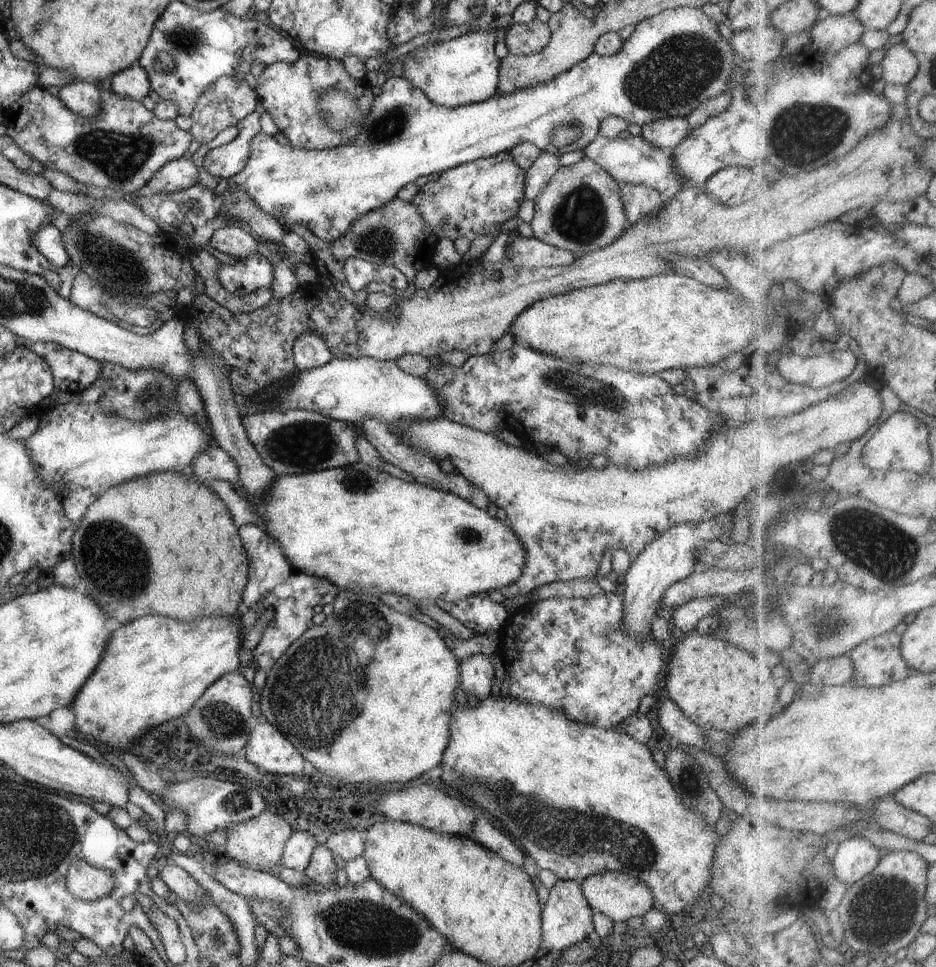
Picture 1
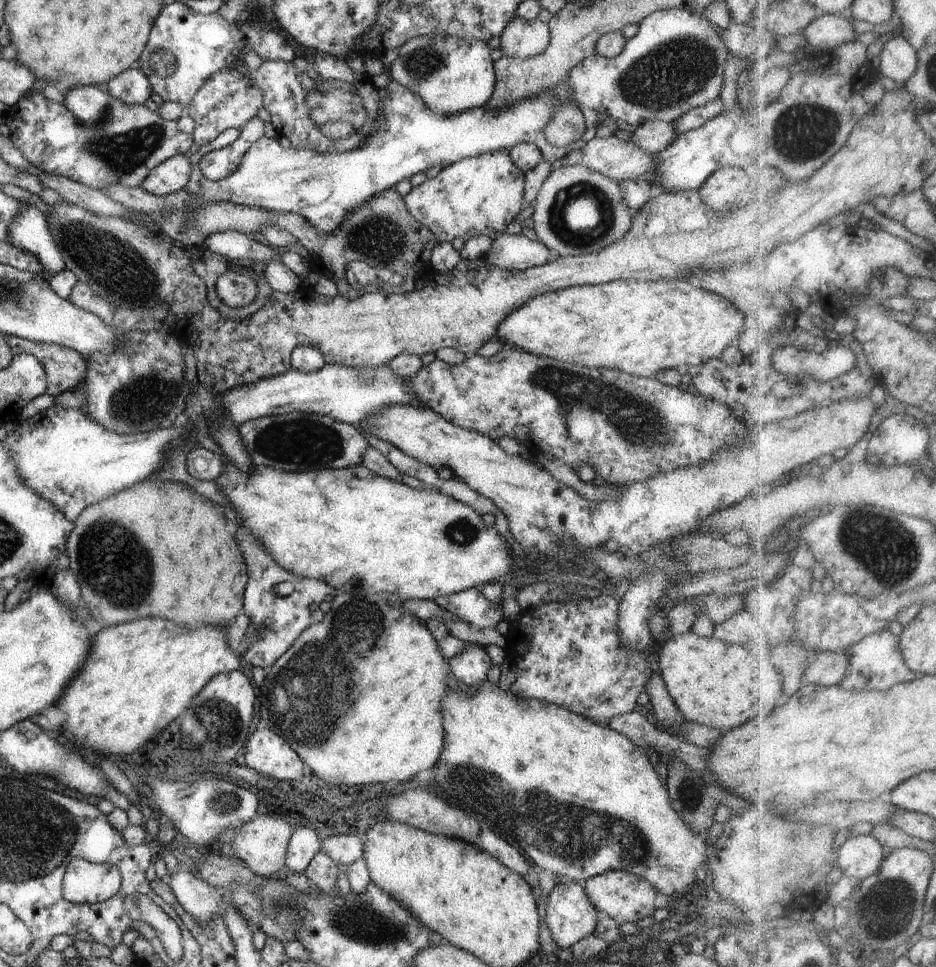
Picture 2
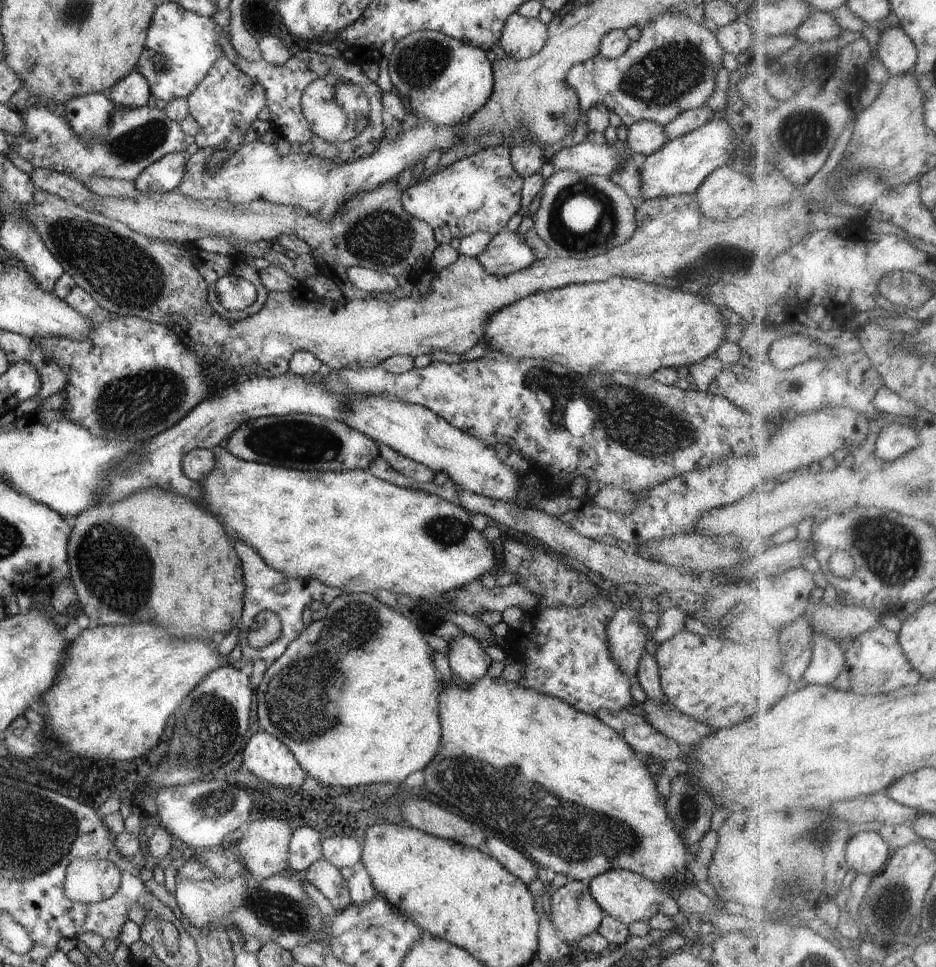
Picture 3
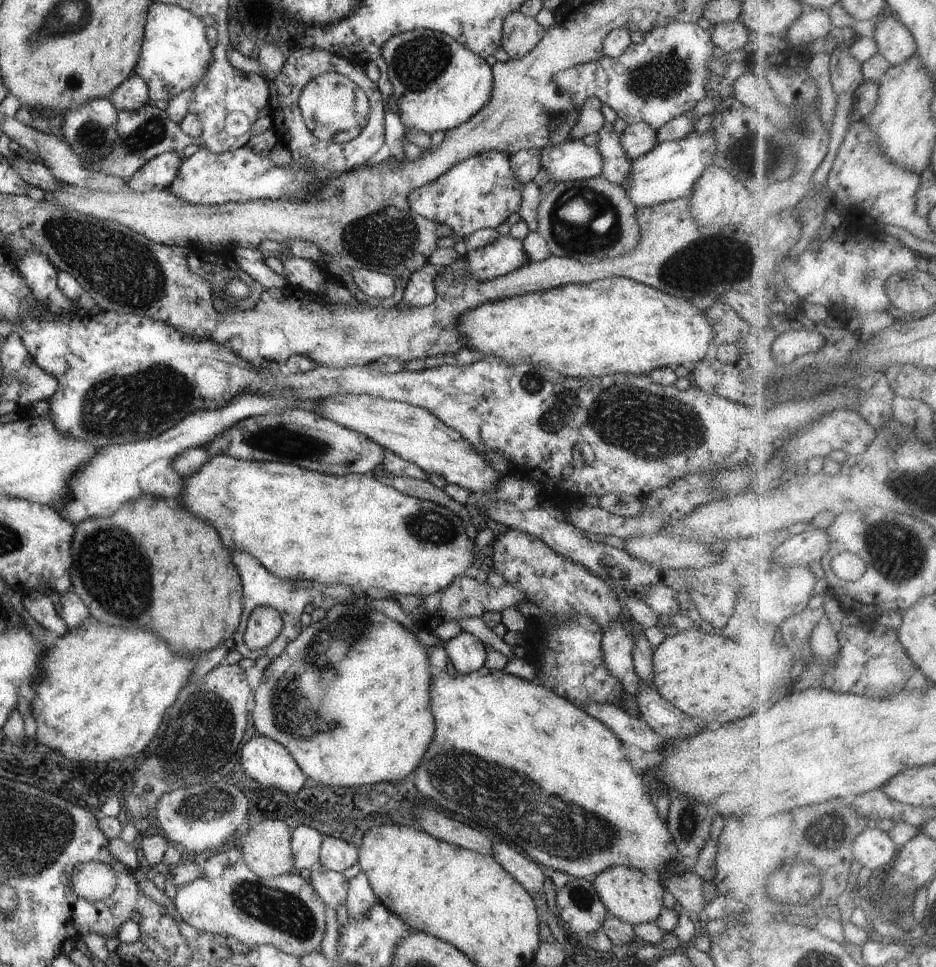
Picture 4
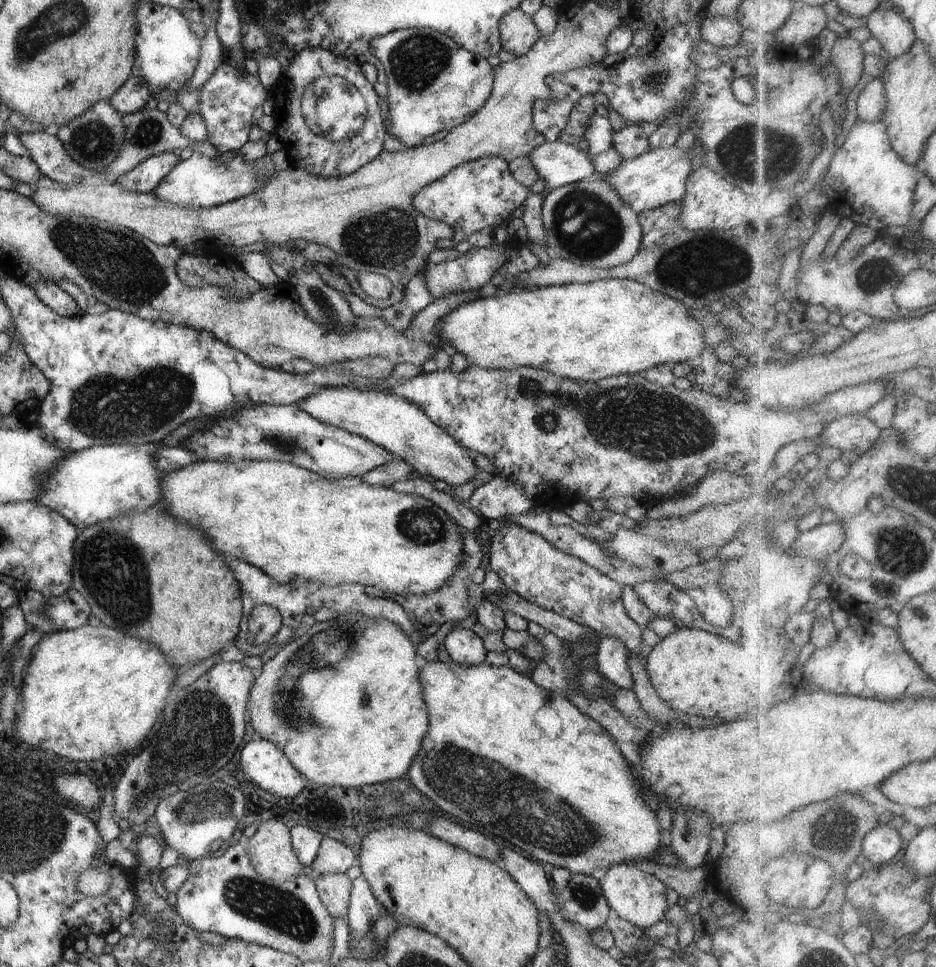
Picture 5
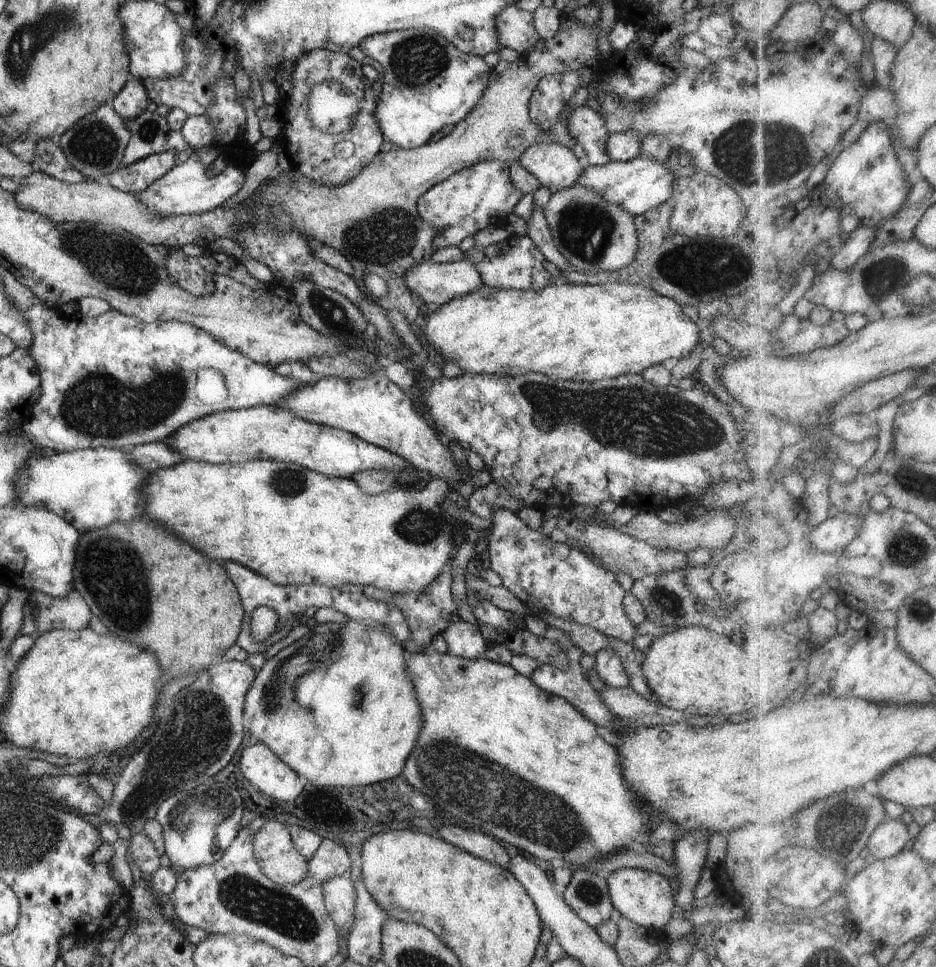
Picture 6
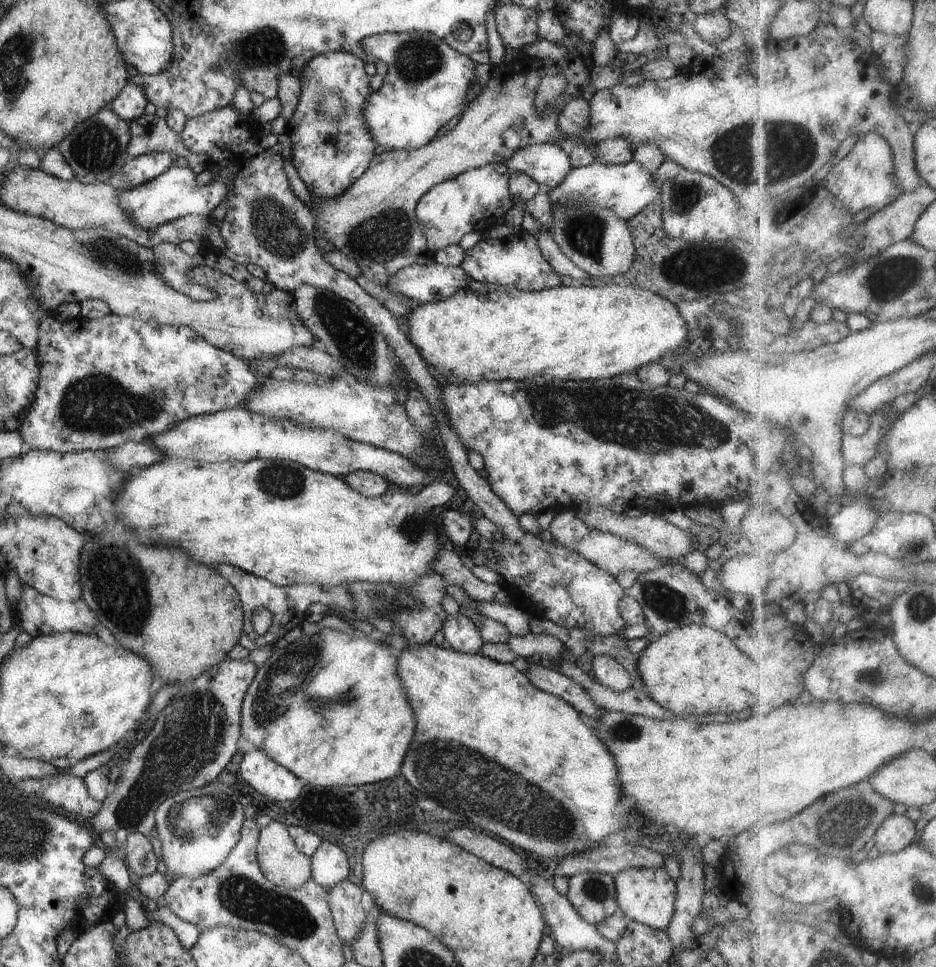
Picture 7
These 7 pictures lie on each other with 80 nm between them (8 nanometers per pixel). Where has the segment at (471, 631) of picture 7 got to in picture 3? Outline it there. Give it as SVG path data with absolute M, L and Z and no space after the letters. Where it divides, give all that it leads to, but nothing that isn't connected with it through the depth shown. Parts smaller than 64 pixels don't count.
M465 633L450 641L450 669L465 683L478 682L487 675L491 658L476 638Z

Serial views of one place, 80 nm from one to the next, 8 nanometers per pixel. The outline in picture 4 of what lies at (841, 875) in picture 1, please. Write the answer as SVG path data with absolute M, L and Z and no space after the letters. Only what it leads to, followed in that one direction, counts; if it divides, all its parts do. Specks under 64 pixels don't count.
M875 827L867 829L856 838L854 852L857 862L874 871L896 861L900 848L892 840L889 831Z

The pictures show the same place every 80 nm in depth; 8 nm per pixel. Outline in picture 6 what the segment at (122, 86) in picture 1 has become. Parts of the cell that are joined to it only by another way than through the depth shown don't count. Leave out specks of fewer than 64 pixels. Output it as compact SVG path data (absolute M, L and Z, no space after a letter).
M130 78L124 88L116 94L111 105L114 111L125 120L136 118L140 112L147 110L148 94L141 79Z

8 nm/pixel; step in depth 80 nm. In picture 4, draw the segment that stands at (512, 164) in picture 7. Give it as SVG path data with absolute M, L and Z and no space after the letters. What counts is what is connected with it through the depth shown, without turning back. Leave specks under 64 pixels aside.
M568 140L544 147L540 164L550 175L550 182L589 180L602 174L604 158L596 146L582 140Z

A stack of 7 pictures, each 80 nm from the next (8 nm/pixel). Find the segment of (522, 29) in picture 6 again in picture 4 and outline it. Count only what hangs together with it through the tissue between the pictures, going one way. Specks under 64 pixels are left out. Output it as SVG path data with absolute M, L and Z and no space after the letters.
M519 11L512 12L504 20L501 47L510 59L524 58L540 44L545 32L534 17L525 16Z

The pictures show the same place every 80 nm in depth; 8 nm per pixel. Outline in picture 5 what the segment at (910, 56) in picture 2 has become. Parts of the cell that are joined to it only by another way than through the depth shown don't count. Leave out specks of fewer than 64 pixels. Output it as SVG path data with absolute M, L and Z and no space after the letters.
M887 3L886 5L878 8L878 12L870 14L866 18L867 27L871 31L873 37L882 42L886 57L889 60L896 60L896 58L902 58L916 42L918 42L918 36L914 26L912 26L912 20L908 20L902 11L899 11L894 6Z

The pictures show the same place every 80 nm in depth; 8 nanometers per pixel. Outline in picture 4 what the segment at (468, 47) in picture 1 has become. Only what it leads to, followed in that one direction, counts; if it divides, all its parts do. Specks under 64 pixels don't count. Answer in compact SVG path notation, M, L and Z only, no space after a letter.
M414 29L392 36L382 46L382 58L388 62L388 76L392 83L392 97L400 108L400 121L405 128L432 135L435 132L449 132L464 124L490 101L493 90L492 68L480 54L464 48L446 34L429 29Z

